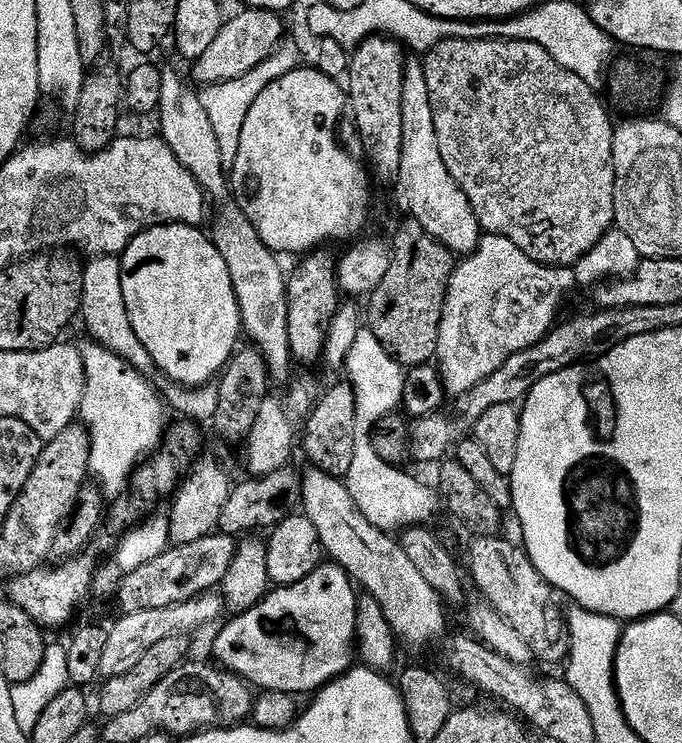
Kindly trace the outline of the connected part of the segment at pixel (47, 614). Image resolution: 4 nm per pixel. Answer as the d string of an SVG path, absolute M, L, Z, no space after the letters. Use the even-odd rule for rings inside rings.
M81 554L57 563L56 568L41 566L23 576L15 577L6 593L7 599L16 604L24 613L40 625L41 629L60 628L68 624L76 616L76 611L92 596L92 582L98 571L98 563L89 554Z

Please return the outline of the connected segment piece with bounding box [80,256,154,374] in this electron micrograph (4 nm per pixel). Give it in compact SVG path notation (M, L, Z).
M99 256L83 265L84 297L80 303L82 320L95 343L109 348L114 354L122 357L126 363L145 374L153 371L154 365L150 354L138 342L138 334L134 334L134 326L130 326L130 318L126 310L126 302L122 298L122 274L120 261L114 256Z

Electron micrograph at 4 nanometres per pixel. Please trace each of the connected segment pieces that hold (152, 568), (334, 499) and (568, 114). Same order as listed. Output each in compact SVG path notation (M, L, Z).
M213 534L198 538L198 542L169 547L158 558L145 562L138 566L138 570L127 573L121 579L118 589L119 611L138 614L138 610L162 610L166 606L178 606L219 589L230 564L234 562L237 543L237 537Z
M315 466L309 469L308 473L303 473L300 482L300 504L303 515L308 516L310 522L314 522L314 530L318 530L318 538L324 548L325 557L351 576L361 589L364 587L363 591L367 595L377 600L386 622L401 641L404 639L412 648L424 648L427 644L434 643L443 634L444 627L448 624L447 618L444 617L445 601L434 590L434 586L430 586L430 582L422 578L418 566L410 562L399 539L393 538L389 533L371 524L358 510L354 498L350 498L350 490L343 479L326 474L321 468Z
M447 40L438 46L434 46L423 57L423 66L425 70L426 82L429 83L430 104L433 107L434 127L437 130L438 145L442 152L442 159L446 164L447 170L454 178L454 182L458 184L460 189L466 194L466 198L472 207L472 213L478 218L481 229L485 233L501 236L510 242L514 242L514 246L518 246L518 250L526 253L531 260L537 260L539 264L546 264L553 268L572 268L581 258L590 250L594 250L594 246L598 246L598 242L606 233L613 231L616 222L616 211L614 210L614 182L616 181L616 171L614 170L614 123L608 117L608 112L604 109L602 101L596 97L597 93L586 82L582 82L582 78L578 78L578 74L574 74L570 70L566 70L562 66L558 66L558 62L554 62L554 58L542 46L538 46L534 42L522 42L521 40Z

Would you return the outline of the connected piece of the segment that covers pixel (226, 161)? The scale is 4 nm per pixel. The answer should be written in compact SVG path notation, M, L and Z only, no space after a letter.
M286 47L275 51L268 60L262 61L256 69L250 70L244 77L225 84L213 84L199 93L206 115L214 126L214 135L218 137L222 166L225 170L231 170L234 166L234 158L238 158L238 145L242 142L242 126L246 126L246 114L250 114L250 106L254 106L254 98L258 98L258 94L262 94L262 90L266 90L270 82L290 74L301 63L299 54L294 49Z

